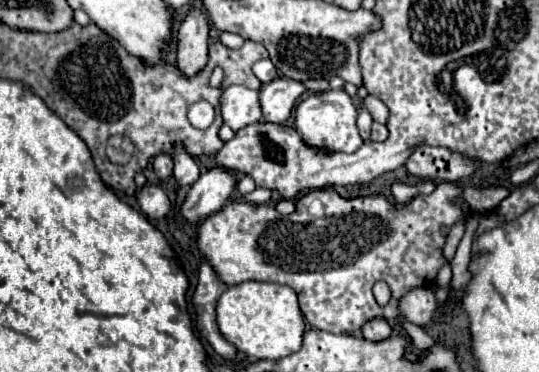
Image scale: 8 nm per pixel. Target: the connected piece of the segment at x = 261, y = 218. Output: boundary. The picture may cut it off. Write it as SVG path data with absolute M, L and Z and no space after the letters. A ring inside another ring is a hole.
M440 182L436 186L436 190L430 194L430 196L416 196L412 198L408 204L392 204L386 196L382 194L370 194L370 196L356 196L356 198L344 198L340 196L338 192L334 190L310 190L308 194L300 196L296 200L296 210L288 216L280 214L272 204L250 204L250 202L230 202L226 204L222 210L218 210L216 214L208 216L204 220L204 224L198 228L198 246L202 250L204 256L208 256L210 264L216 268L216 274L220 276L220 280L224 280L228 286L234 286L234 284L240 284L240 282L246 282L246 280L258 280L258 282L276 282L276 284L286 284L290 288L294 288L298 292L298 298L300 298L300 308L302 308L302 314L306 318L306 322L318 330L324 330L324 332L332 332L332 334L340 334L340 332L354 332L358 330L366 320L372 320L372 318L386 318L386 320L394 320L398 318L398 302L400 298L414 290L414 288L420 288L420 286L430 286L436 282L436 276L440 272L440 268L446 264L444 260L444 244L446 244L446 236L448 236L448 230L452 228L452 224L456 222L468 222L468 214L462 212L462 204L464 204L464 198L462 198L462 188L452 184L452 182ZM378 280L384 280L390 290L392 290L392 300L386 308L380 308L376 302L374 302L374 296L372 296L372 286L378 282Z

